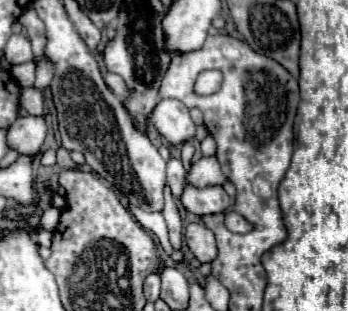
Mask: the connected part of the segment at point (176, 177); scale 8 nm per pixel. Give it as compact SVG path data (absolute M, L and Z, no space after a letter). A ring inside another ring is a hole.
M170 159L166 173L168 173L168 187L172 191L172 197L178 199L184 191L184 181L186 181L186 171L182 167L182 161L180 159Z

